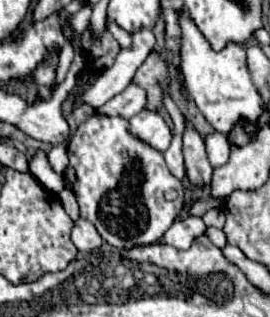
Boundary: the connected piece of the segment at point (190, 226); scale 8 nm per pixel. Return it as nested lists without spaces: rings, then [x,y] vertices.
[[[194,216],[174,222],[172,228],[164,234],[164,242],[174,248],[180,248],[180,250],[190,248],[194,238],[196,238],[196,218]]]

